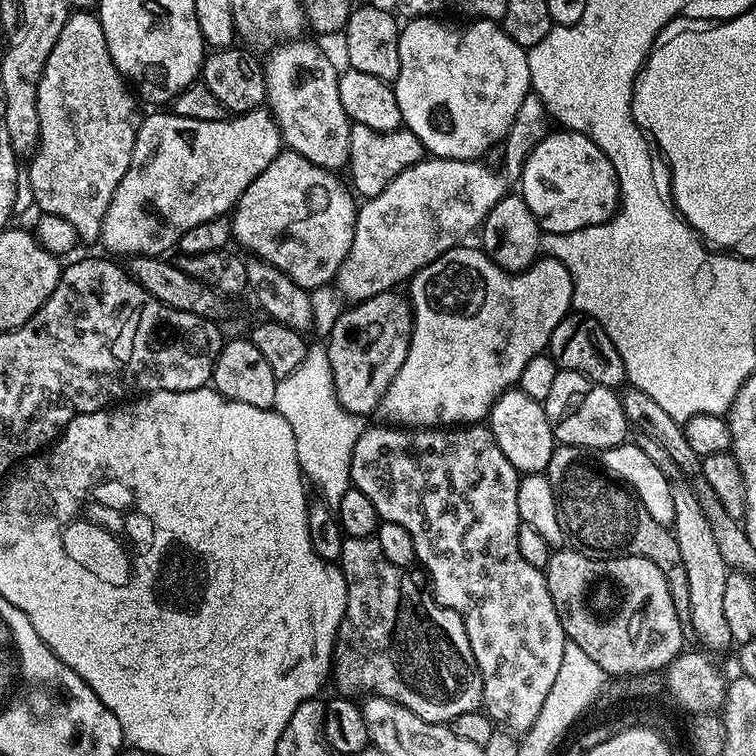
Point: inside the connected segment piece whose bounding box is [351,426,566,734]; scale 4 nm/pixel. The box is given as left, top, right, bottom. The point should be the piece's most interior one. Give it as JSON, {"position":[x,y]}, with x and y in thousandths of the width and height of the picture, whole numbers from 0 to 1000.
{"position":[601,651]}

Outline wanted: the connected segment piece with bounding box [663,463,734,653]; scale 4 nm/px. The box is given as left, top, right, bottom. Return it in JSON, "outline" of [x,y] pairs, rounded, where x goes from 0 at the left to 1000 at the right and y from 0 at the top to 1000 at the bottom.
{"outline":[[[892,612],[877,615],[877,622],[892,659],[892,690],[888,697],[897,717],[897,729],[902,731],[902,749],[907,749],[907,771],[913,775],[910,811],[914,840],[917,836],[938,864],[958,862],[971,852],[956,803],[958,778],[966,753],[950,728],[950,717],[944,713],[939,693],[934,690],[934,680],[929,680],[929,669],[918,653],[914,634]]]}

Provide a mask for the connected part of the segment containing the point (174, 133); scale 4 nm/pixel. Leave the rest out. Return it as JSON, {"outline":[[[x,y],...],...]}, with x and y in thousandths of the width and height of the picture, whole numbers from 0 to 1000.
{"outline":[[[349,140],[294,159],[258,159],[242,151],[231,153],[228,148],[217,147],[222,146],[206,146],[202,153],[192,152],[187,157],[175,217],[161,241],[156,241],[156,251],[151,251],[151,262],[132,300],[131,321],[155,333],[148,335],[155,340],[216,340],[221,335],[217,332],[221,328],[231,329],[241,310],[257,304],[257,299],[278,294],[284,286],[306,282],[325,246],[331,246],[331,241],[336,241],[336,235],[341,235],[341,230],[347,230],[347,225],[352,225],[352,220],[357,220],[357,214],[362,214],[373,198],[365,160]]]}

